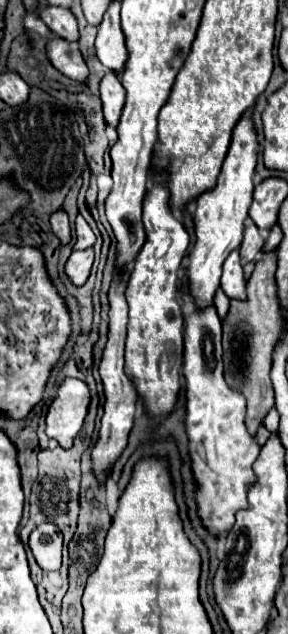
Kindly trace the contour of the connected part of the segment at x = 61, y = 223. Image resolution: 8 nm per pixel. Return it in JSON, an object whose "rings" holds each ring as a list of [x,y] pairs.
{"rings":[[[59,209],[59,211],[55,211],[51,215],[51,229],[59,237],[61,243],[69,243],[71,241],[71,227],[69,227],[67,213],[63,209]]]}

